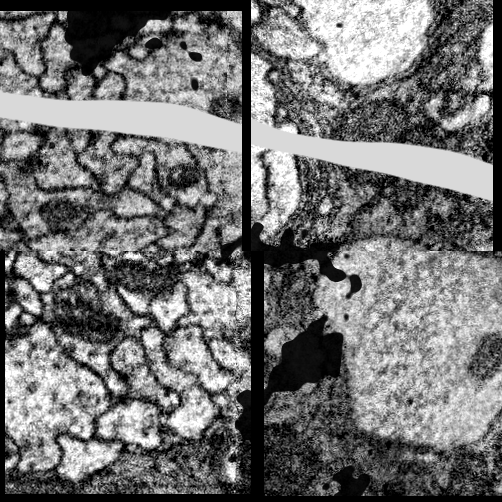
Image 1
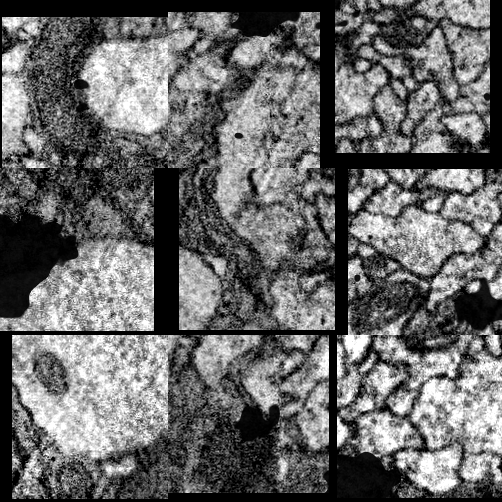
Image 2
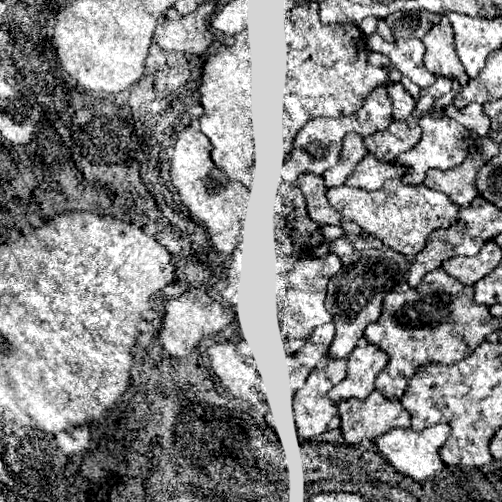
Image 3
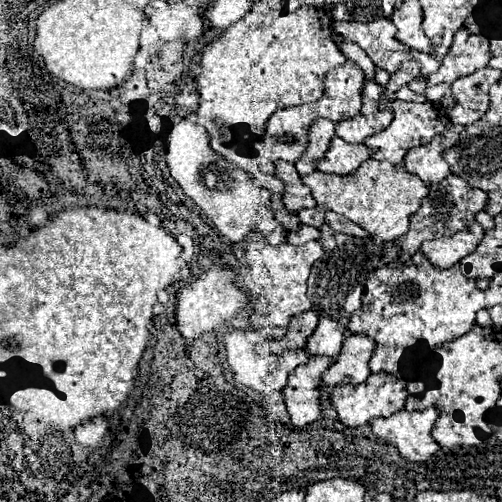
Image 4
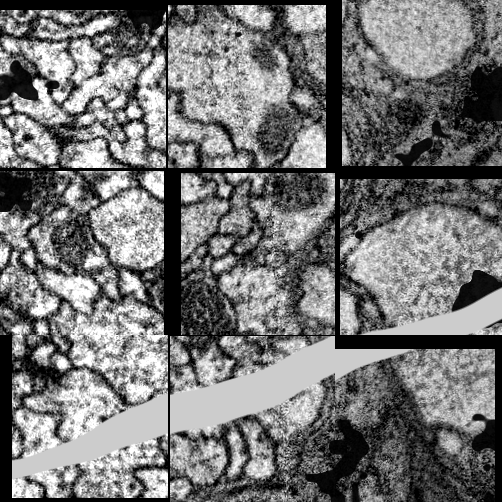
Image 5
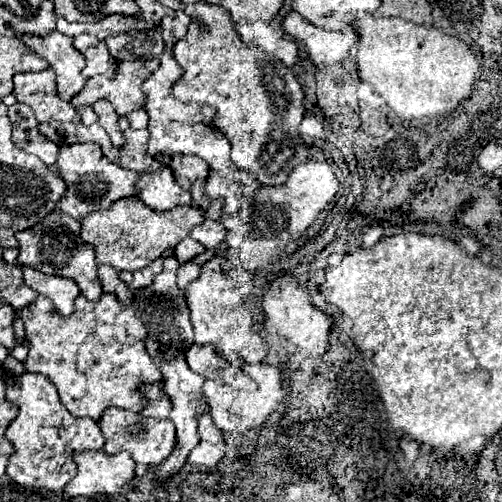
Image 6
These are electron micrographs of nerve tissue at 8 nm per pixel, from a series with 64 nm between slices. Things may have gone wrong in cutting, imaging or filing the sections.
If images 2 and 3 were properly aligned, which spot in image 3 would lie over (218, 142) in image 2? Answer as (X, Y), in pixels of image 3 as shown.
(203, 108)

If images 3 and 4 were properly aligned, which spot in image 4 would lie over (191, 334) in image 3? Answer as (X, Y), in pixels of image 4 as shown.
(210, 326)

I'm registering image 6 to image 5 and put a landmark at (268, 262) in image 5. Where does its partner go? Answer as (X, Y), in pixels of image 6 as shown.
(232, 278)

